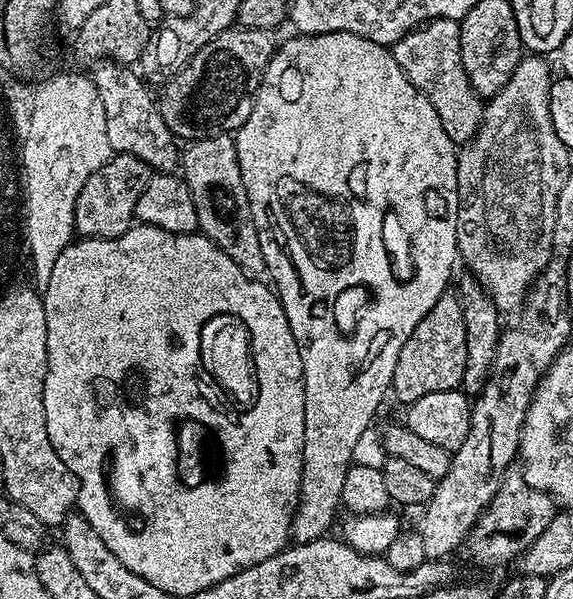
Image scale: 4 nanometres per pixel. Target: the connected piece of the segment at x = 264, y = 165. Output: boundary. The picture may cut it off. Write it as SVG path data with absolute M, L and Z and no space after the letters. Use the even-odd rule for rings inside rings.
M323 33L322 35L302 35L294 34L294 39L289 39L278 46L277 52L273 54L273 60L267 65L267 69L261 78L261 87L257 91L257 96L253 98L253 108L251 109L251 117L246 121L240 129L235 132L237 140L237 156L239 157L239 173L243 173L243 186L247 189L247 201L251 201L251 217L255 217L255 229L259 229L259 245L263 245L263 261L268 278L271 280L272 286L275 288L277 296L281 299L283 309L287 313L287 321L291 325L291 333L295 337L295 341L299 345L299 357L303 361L303 381L305 382L305 420L303 421L303 469L301 470L301 488L299 489L299 501L297 502L297 514L293 516L292 538L299 543L310 543L316 539L326 538L330 534L329 531L334 530L335 524L338 522L339 514L342 510L341 498L343 497L343 481L347 477L350 467L353 466L353 450L359 442L359 437L363 437L363 433L370 430L374 426L373 418L377 415L377 410L381 407L381 402L385 399L385 394L390 394L393 386L393 374L395 373L395 361L399 361L399 349L403 349L403 345L407 345L407 337L411 337L411 333L415 333L415 325L419 325L419 321L423 321L423 317L427 317L427 313L431 313L431 305L435 305L435 301L439 301L441 295L446 294L449 278L453 275L453 266L459 263L459 252L457 250L457 156L458 148L451 141L451 137L447 137L447 129L443 129L443 121L439 121L439 113L435 113L435 105L431 105L431 101L427 101L427 97L419 89L415 89L415 85L411 85L411 81L407 77L407 73L403 73L403 69L399 69L399 65L395 61L392 50L389 47L379 45L375 41L367 41L367 37L359 37L355 33ZM389 207L398 215L405 223L405 231L409 234L407 243L414 250L415 266L418 271L416 281L404 281L396 279L392 275L392 269L385 264L385 254L382 248L387 243L385 237L385 214L388 213ZM352 287L366 287L367 290L373 291L373 300L369 303L369 308L362 313L357 319L357 328L353 331L353 336L348 339L347 336L341 335L341 331L337 328L337 319L333 316L333 306L337 303L337 298L344 291L349 291Z

